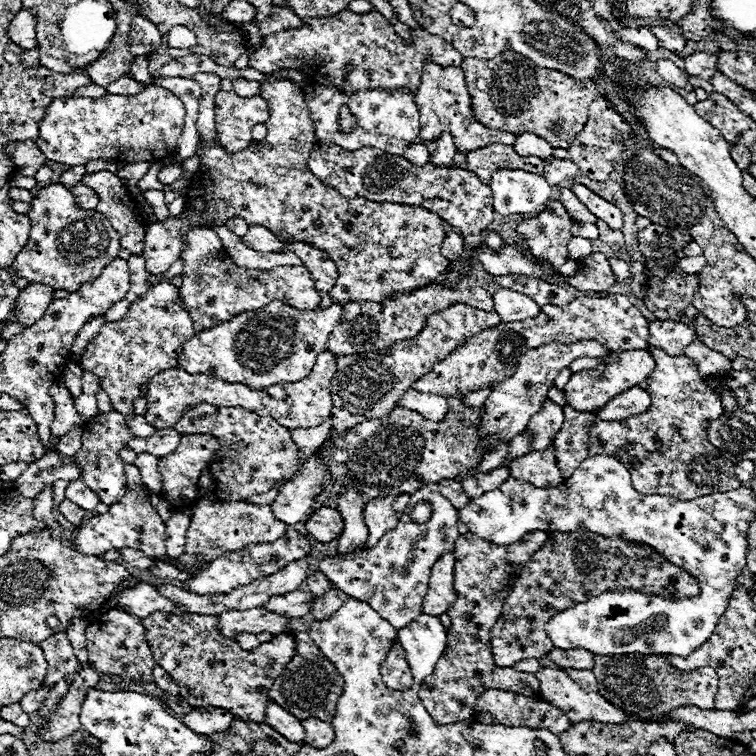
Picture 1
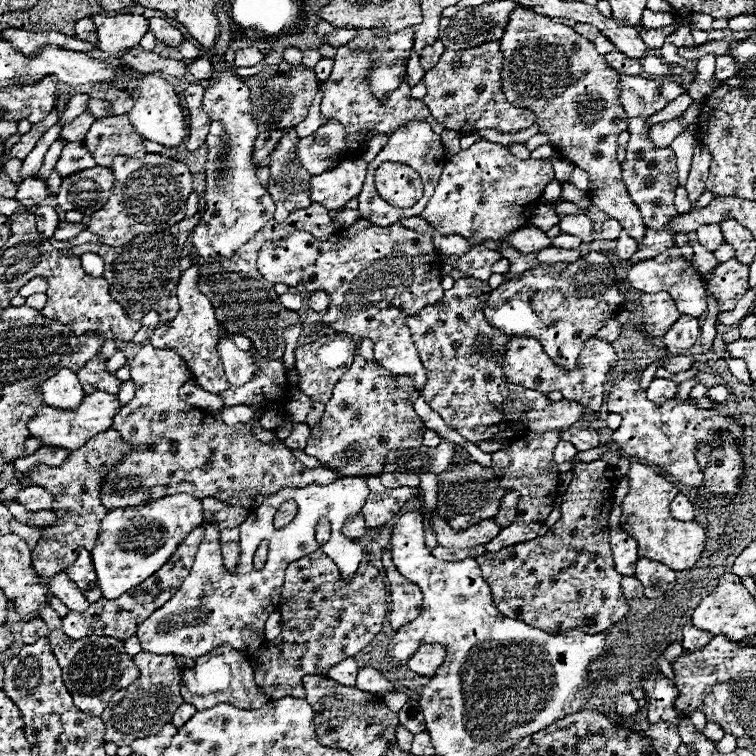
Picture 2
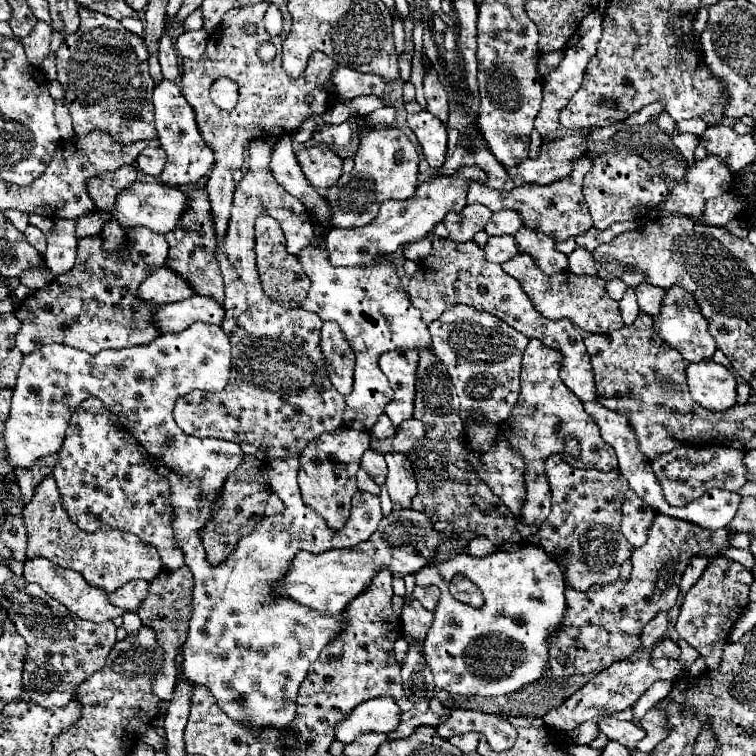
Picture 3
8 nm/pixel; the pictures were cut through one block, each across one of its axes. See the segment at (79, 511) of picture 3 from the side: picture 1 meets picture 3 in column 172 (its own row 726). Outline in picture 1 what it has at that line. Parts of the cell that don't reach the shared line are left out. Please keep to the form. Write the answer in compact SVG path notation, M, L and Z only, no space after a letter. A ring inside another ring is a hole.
M486 690L474 708L474 718L480 724L508 724L508 726L530 726L530 728L548 728L556 736L560 736L566 728L570 728L568 716L556 708L554 704L542 700L542 698L526 698L516 692L506 692L506 690Z

